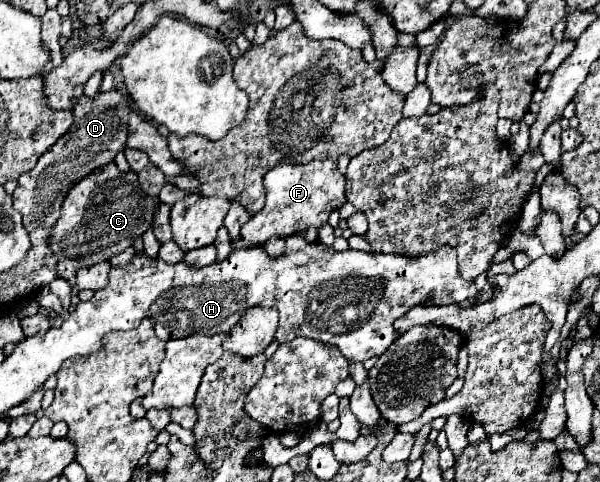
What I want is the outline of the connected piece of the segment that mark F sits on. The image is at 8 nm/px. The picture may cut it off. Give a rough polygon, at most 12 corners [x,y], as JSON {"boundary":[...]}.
{"boundary":[[329,158],[277,164],[241,226],[263,244],[321,228],[345,198]]}

